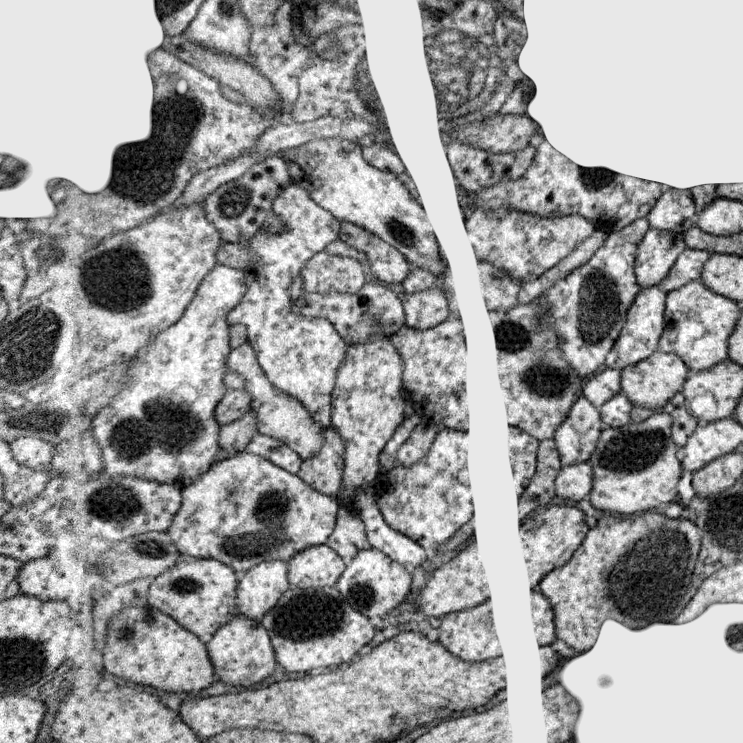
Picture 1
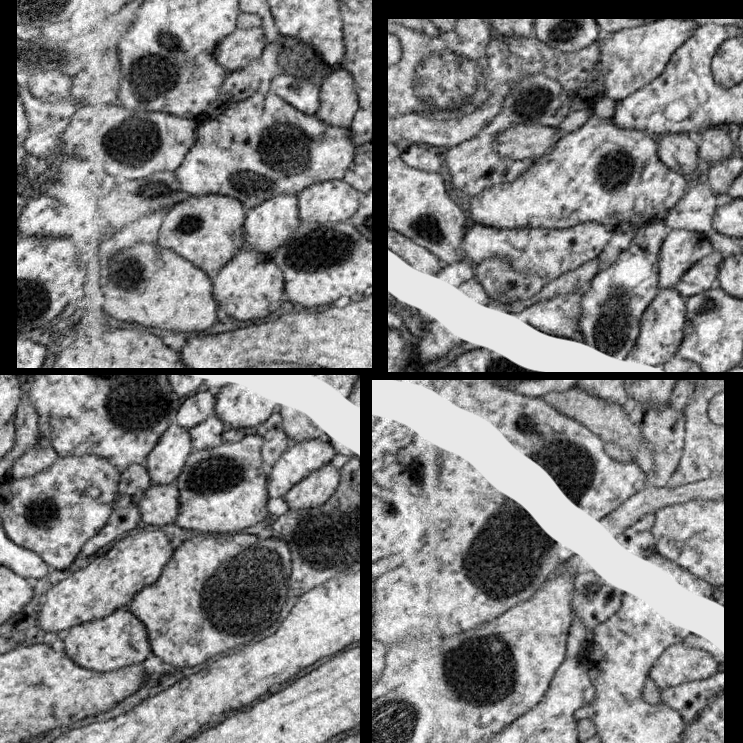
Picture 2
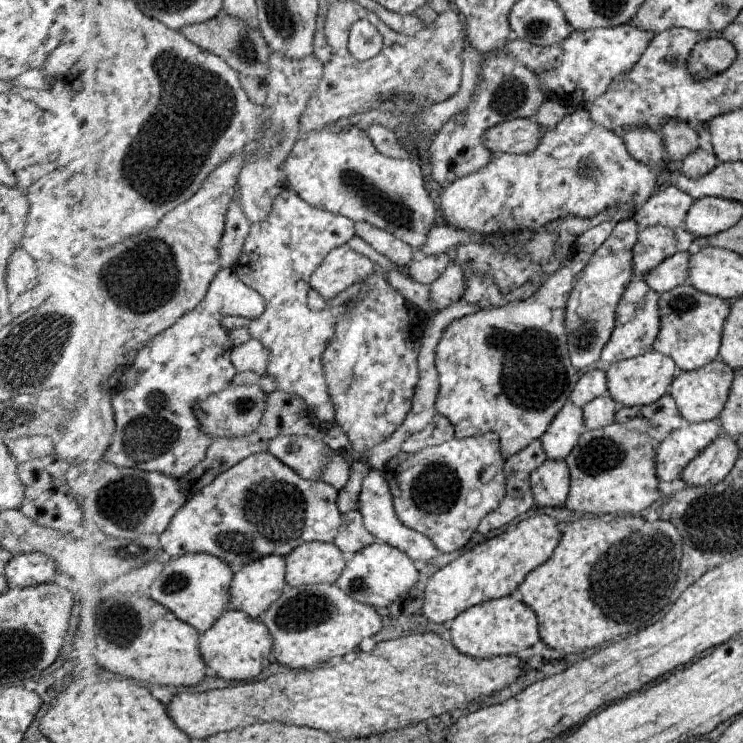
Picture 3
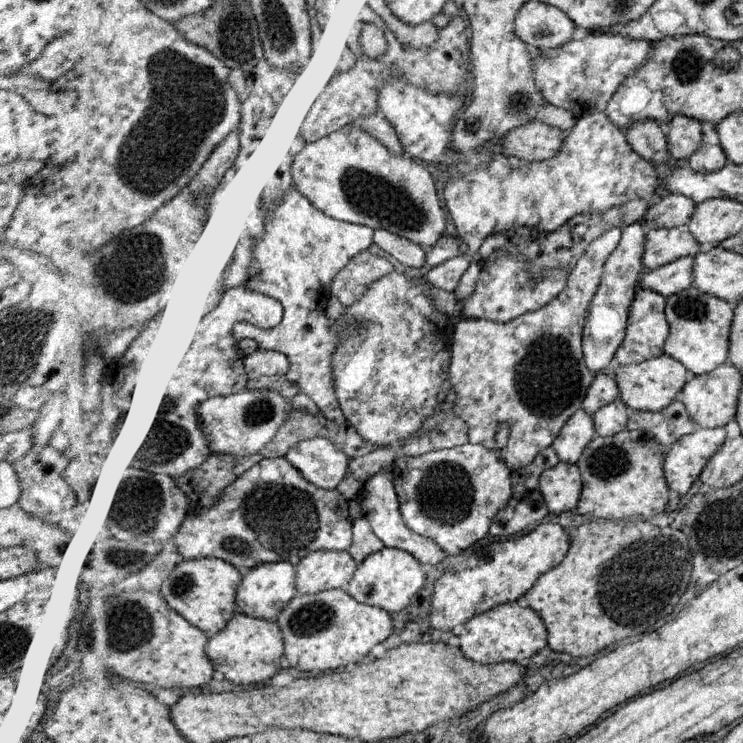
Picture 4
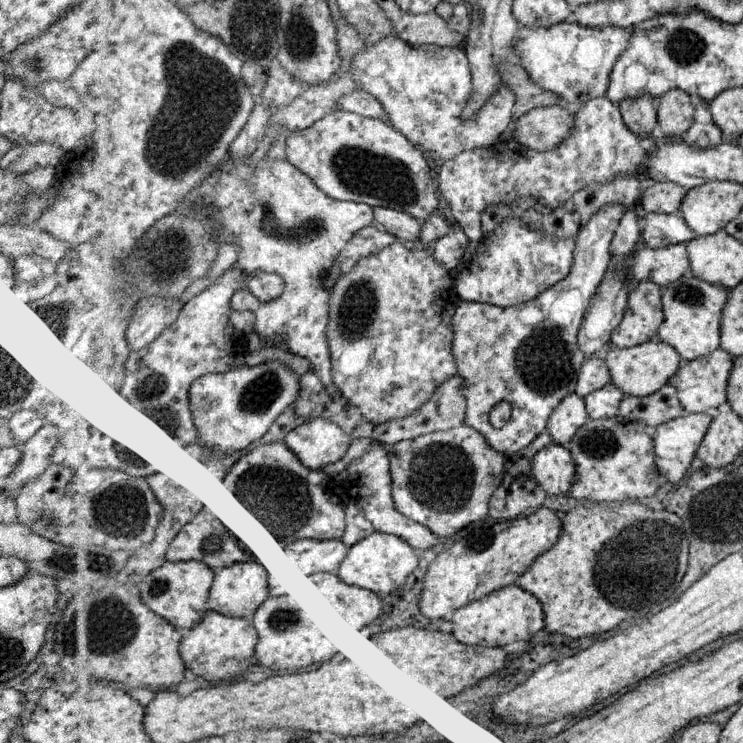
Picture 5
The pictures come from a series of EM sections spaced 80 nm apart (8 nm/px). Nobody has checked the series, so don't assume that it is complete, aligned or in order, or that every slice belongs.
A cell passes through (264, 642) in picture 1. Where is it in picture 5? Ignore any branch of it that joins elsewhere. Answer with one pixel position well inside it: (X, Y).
(223, 646)

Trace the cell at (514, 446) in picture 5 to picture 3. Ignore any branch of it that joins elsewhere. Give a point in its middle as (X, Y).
(509, 371)

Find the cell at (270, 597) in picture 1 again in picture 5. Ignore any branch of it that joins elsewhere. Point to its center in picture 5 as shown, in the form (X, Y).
(240, 590)

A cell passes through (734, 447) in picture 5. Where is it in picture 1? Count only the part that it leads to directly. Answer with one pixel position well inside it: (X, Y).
(720, 476)

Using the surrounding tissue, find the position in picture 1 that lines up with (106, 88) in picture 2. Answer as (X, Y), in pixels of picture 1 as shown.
(84, 453)

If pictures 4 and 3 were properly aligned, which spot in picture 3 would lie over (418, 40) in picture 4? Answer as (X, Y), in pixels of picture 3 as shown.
(410, 36)

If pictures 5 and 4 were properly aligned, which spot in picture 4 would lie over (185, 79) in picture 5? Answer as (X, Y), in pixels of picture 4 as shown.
(169, 88)

